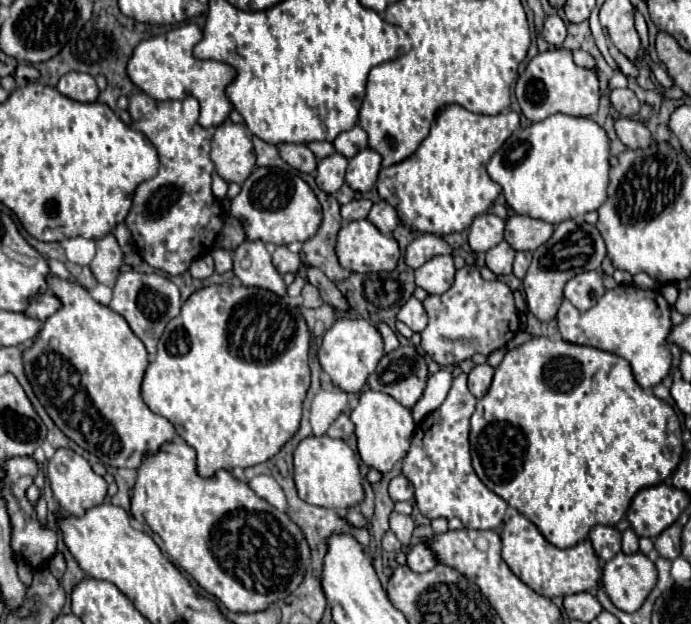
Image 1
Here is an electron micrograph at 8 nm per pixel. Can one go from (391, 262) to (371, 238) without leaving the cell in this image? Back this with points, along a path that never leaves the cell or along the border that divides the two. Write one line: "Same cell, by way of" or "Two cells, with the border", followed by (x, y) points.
Same cell, by way of (374, 259)

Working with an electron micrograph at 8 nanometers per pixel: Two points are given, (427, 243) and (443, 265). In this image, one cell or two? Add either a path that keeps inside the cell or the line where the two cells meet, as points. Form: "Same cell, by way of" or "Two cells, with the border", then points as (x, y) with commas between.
Two cells, with the border (415, 269), (420, 268), (422, 264), (425, 264), (428, 260), (430, 260), (430, 258), (433, 258), (434, 256), (453, 255)

